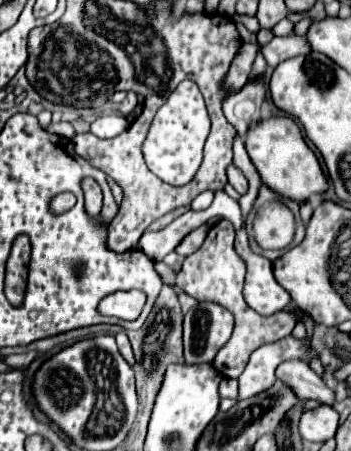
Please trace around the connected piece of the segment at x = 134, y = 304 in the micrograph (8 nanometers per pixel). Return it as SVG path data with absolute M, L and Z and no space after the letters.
M117 291L115 295L107 295L101 303L101 315L111 315L125 321L135 321L141 315L141 309L145 305L145 293L143 291Z

